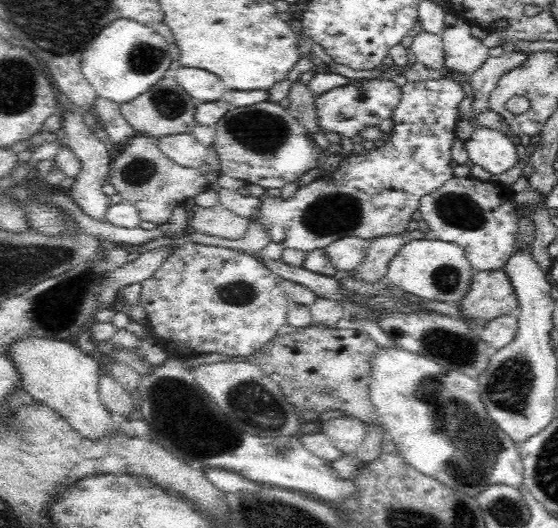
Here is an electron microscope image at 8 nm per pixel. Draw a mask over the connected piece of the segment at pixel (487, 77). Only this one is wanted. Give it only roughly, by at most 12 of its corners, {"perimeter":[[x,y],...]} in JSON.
{"perimeter":[[510,51],[488,60],[471,74],[473,114],[490,109],[500,77],[530,52]]}

